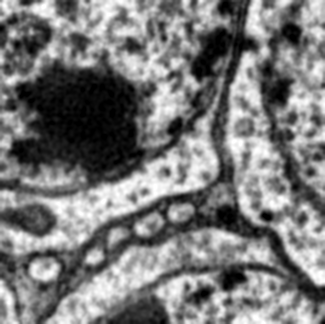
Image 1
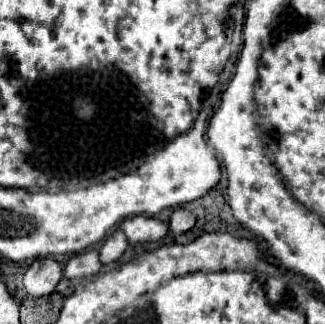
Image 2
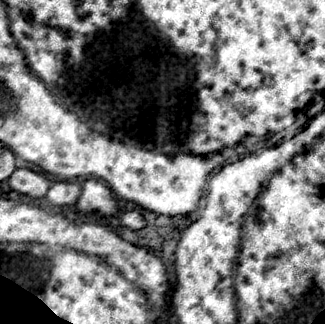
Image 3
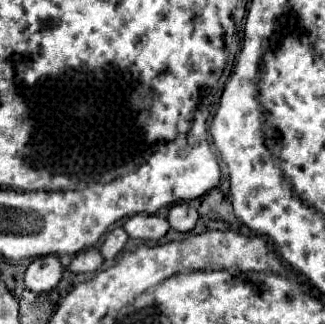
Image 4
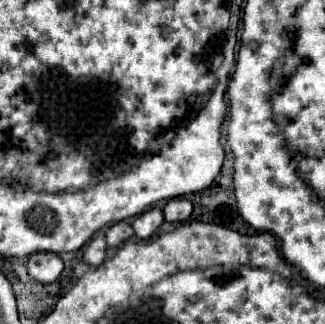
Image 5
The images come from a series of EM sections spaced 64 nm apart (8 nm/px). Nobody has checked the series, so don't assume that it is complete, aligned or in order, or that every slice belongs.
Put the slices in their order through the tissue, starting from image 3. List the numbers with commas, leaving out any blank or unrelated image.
3, 2, 4, 1, 5

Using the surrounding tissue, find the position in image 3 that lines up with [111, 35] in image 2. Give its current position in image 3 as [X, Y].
[211, 34]

